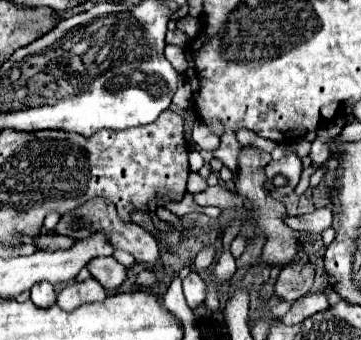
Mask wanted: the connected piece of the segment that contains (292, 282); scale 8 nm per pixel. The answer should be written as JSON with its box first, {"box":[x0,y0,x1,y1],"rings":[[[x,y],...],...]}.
{"box":[271,261,313,317],"rings":[[[297,261],[293,265],[287,265],[281,269],[277,277],[274,291],[279,293],[280,303],[271,308],[274,317],[283,317],[289,311],[293,301],[309,293],[313,285],[313,265]]]}

